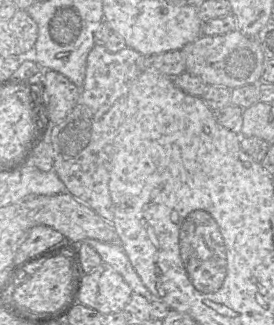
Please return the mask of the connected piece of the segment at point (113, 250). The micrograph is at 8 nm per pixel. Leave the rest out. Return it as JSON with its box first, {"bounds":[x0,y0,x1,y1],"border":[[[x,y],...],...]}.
{"bounds":[82,238,158,303],"border":[[[90,238],[85,239],[82,243],[91,246],[99,254],[102,262],[115,269],[127,282],[133,293],[143,296],[150,303],[158,299],[143,284],[120,244],[104,243]]]}

